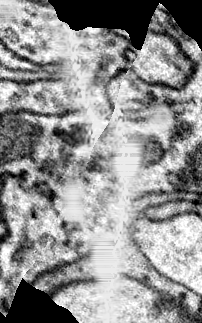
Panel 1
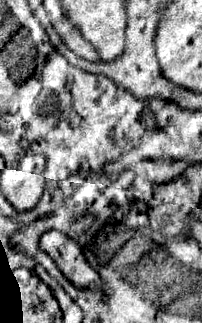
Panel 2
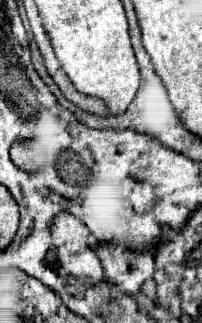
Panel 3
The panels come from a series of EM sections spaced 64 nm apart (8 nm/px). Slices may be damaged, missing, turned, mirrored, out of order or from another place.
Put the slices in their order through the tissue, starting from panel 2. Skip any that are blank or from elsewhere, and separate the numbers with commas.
2, 1, 3

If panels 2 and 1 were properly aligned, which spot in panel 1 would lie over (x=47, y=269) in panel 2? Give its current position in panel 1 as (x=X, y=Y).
(x=55, y=73)

